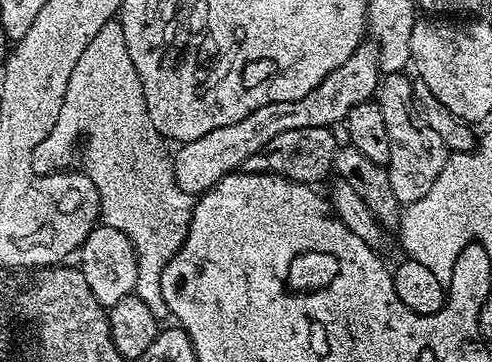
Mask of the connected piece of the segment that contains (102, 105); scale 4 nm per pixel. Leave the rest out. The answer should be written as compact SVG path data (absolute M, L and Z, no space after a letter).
M112 21L101 25L101 33L97 33L97 37L85 45L85 53L77 57L61 101L61 113L57 113L57 125L49 129L49 137L45 137L45 141L41 141L41 145L37 145L31 154L33 173L49 175L70 168L71 151L78 149L79 139L83 142L83 148L79 151L78 166L85 169L97 189L102 222L125 233L135 250L137 281L134 294L139 295L145 305L149 305L156 319L166 320L169 312L161 293L161 273L187 240L196 200L179 188L179 182L175 179L175 160L170 154L167 156L168 144L161 138L149 117L141 77L137 77L133 57L129 57L129 49L125 45L122 22Z

